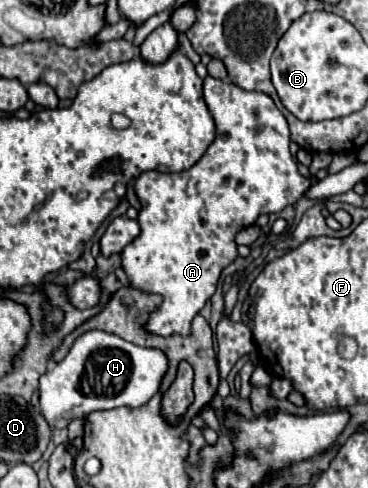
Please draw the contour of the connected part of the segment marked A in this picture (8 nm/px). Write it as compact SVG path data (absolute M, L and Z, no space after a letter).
M213 76L205 78L203 96L217 126L215 140L203 158L183 172L143 172L135 178L133 186L141 202L137 218L141 234L125 246L121 260L131 286L163 296L161 308L157 308L147 322L147 330L159 336L187 336L193 316L199 314L205 302L213 296L221 270L239 256L235 236L243 228L255 224L259 214L281 212L287 206L295 206L311 186L311 180L299 174L297 160L289 152L287 120L269 96L261 92L247 92L231 82L223 82Z

